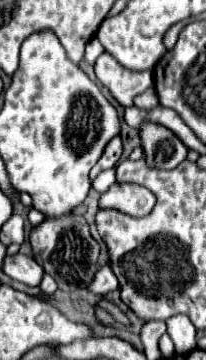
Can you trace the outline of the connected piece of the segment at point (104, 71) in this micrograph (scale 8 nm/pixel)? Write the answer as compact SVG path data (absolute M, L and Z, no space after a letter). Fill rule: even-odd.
M107 52L95 62L97 80L111 92L111 96L125 108L133 106L133 98L153 86L153 72L131 72L117 64Z

